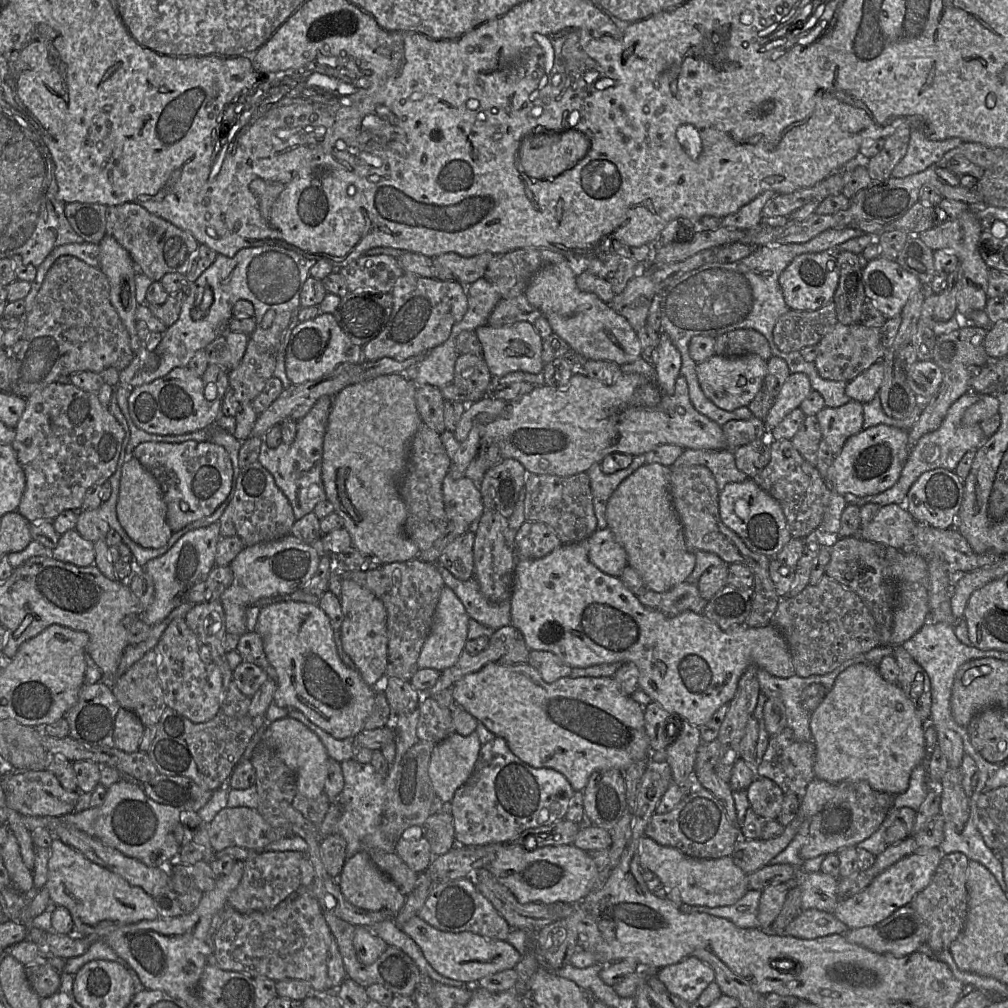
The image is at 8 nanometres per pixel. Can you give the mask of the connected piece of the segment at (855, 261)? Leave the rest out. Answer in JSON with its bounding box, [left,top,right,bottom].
[832,251,866,325]

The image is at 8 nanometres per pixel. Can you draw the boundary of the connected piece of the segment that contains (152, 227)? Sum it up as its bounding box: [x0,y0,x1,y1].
[105,203,200,282]

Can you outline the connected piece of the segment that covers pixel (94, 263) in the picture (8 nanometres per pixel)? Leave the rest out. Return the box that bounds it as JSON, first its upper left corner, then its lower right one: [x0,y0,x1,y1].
[23,242,100,313]

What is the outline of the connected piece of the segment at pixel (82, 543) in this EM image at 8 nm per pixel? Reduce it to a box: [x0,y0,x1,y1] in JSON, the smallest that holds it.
[51,530,94,567]

